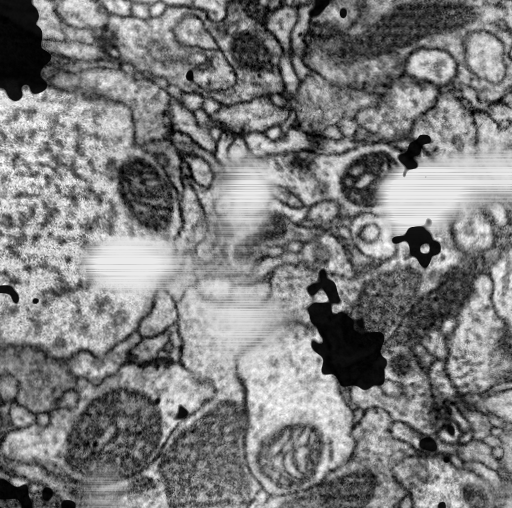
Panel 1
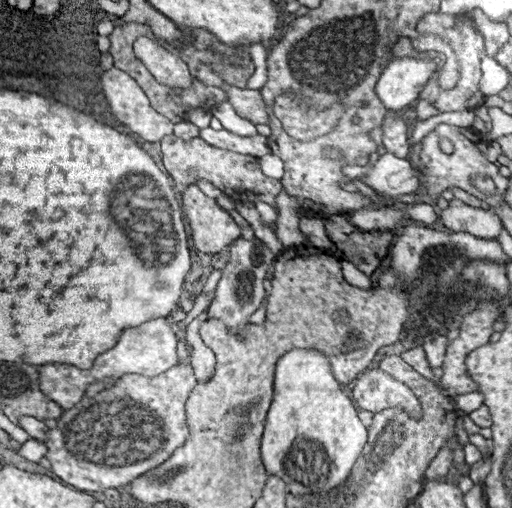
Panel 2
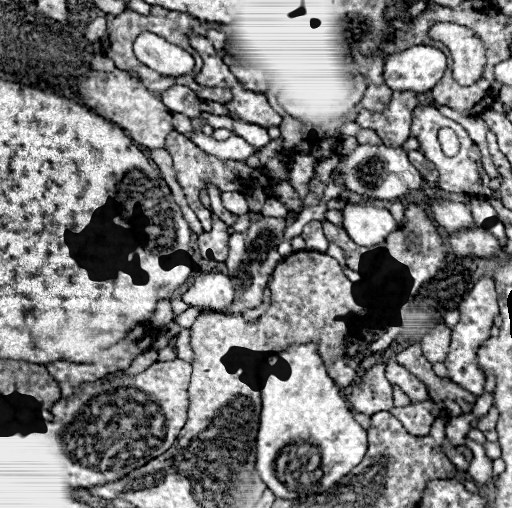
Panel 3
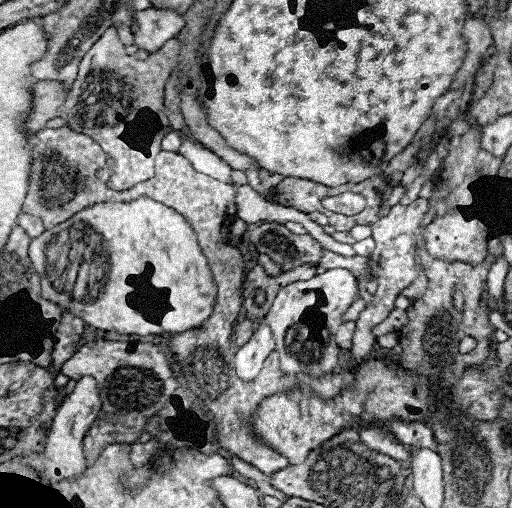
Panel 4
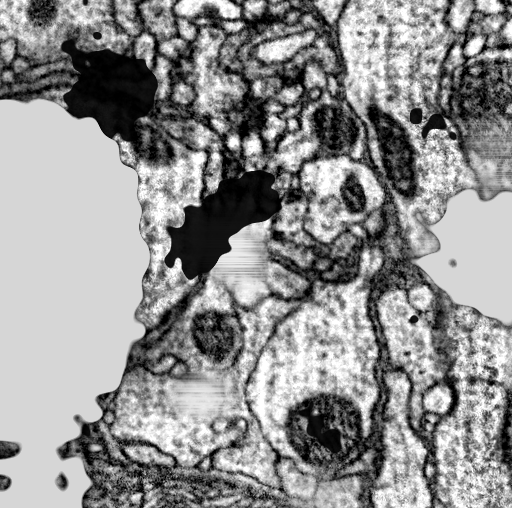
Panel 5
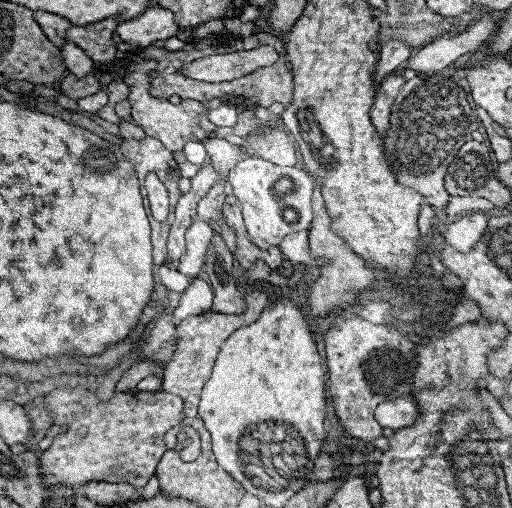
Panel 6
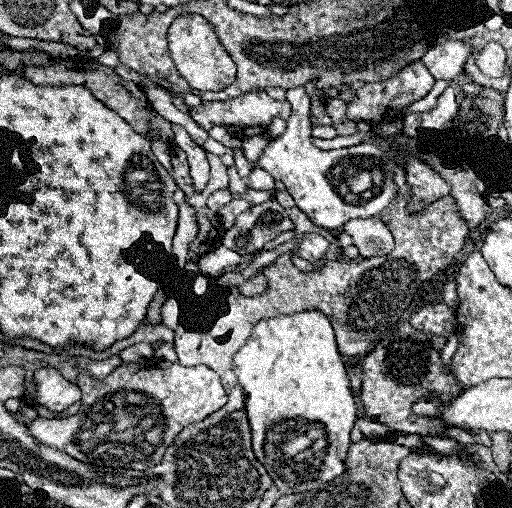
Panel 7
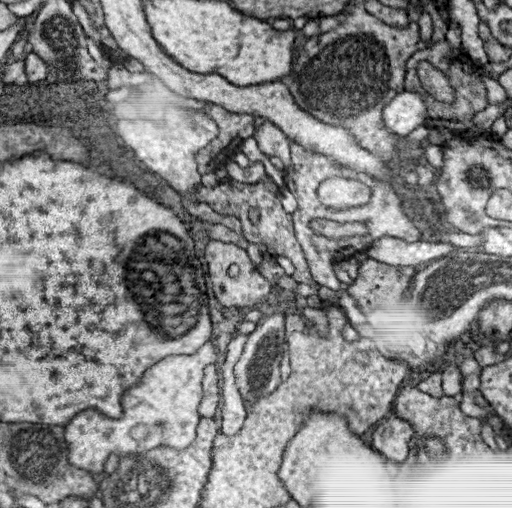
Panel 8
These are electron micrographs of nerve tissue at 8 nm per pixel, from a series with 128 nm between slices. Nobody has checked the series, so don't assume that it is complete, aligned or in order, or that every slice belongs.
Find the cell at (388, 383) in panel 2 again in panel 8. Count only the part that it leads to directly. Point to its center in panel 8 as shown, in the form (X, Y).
(391, 440)

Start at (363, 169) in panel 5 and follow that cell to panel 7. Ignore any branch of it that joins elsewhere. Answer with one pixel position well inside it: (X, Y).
(291, 158)

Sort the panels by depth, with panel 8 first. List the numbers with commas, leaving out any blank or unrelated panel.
8, 2, 3, 1, 7, 4, 6, 5

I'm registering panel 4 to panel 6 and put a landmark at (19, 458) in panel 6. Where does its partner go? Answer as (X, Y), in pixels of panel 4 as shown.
(128, 14)

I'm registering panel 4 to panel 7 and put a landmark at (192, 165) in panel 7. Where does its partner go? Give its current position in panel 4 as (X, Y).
(356, 204)

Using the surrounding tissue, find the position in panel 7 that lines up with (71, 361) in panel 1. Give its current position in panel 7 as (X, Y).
(67, 361)

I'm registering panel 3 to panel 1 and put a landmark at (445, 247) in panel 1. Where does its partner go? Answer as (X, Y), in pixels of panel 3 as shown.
(439, 238)

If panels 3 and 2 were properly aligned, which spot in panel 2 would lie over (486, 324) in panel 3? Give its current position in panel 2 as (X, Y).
(489, 333)

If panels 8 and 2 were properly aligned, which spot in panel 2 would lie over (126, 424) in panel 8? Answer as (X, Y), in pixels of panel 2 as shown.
(99, 371)

